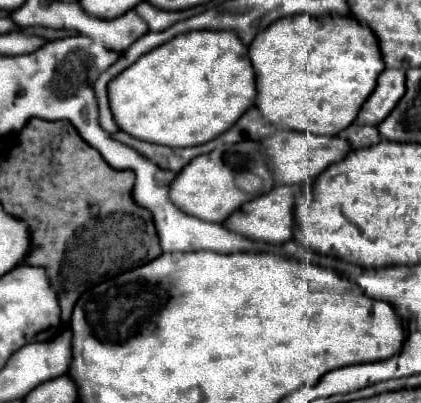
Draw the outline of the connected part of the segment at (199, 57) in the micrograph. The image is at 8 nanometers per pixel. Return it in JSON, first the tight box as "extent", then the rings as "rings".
{"extent":[109,30,255,148],"rings":[[[201,30],[175,36],[167,44],[141,56],[109,84],[109,104],[119,128],[139,140],[173,148],[205,144],[221,136],[221,132],[227,132],[241,118],[241,112],[247,112],[255,104],[255,98],[255,70],[249,58],[249,46],[241,44],[233,32]]]}

